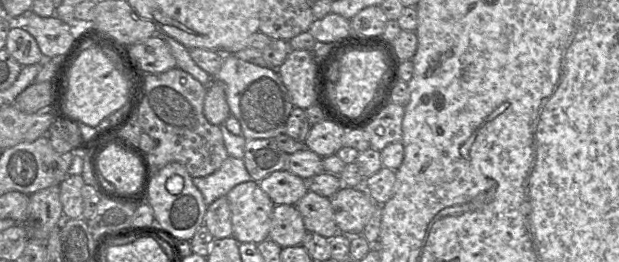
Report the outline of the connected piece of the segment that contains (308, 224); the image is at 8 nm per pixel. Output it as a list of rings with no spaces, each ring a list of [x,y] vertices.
[[[308,191],[295,206],[308,232],[317,233],[327,239],[339,233],[329,197]]]

